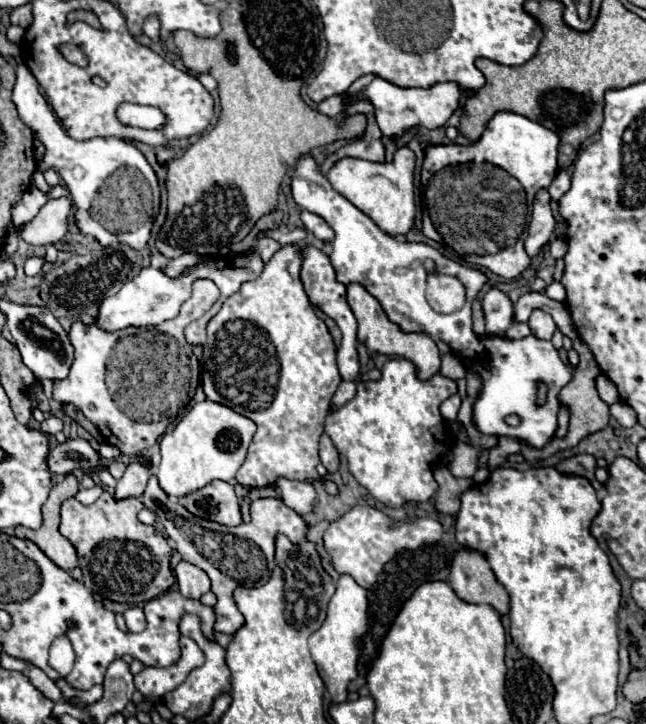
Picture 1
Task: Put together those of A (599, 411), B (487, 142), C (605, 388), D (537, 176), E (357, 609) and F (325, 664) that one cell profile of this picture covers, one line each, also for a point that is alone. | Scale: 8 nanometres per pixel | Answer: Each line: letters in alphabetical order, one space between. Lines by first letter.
A
B D
C
E F

